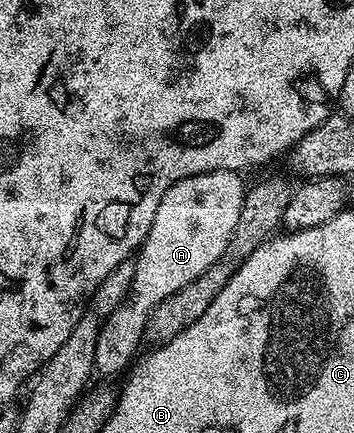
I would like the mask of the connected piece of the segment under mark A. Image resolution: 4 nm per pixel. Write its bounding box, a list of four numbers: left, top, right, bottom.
[94,169,246,377]

